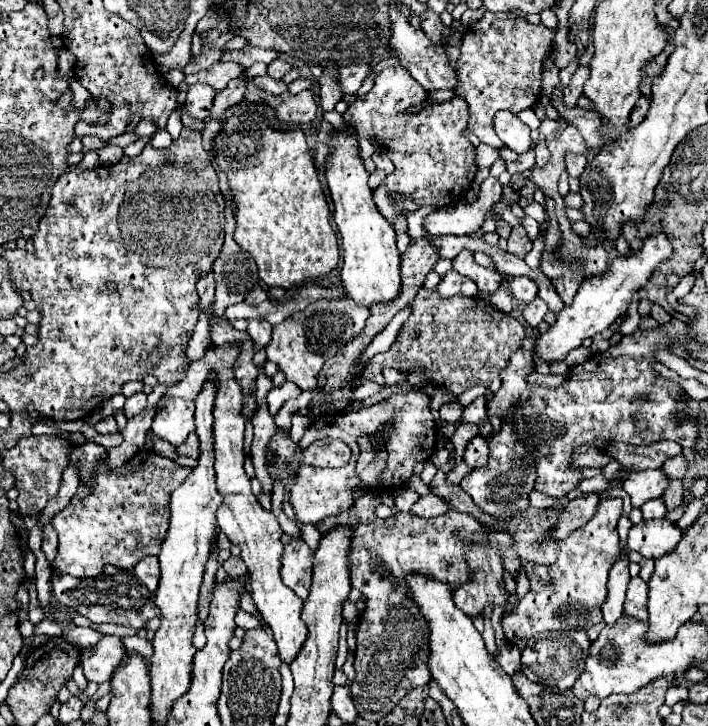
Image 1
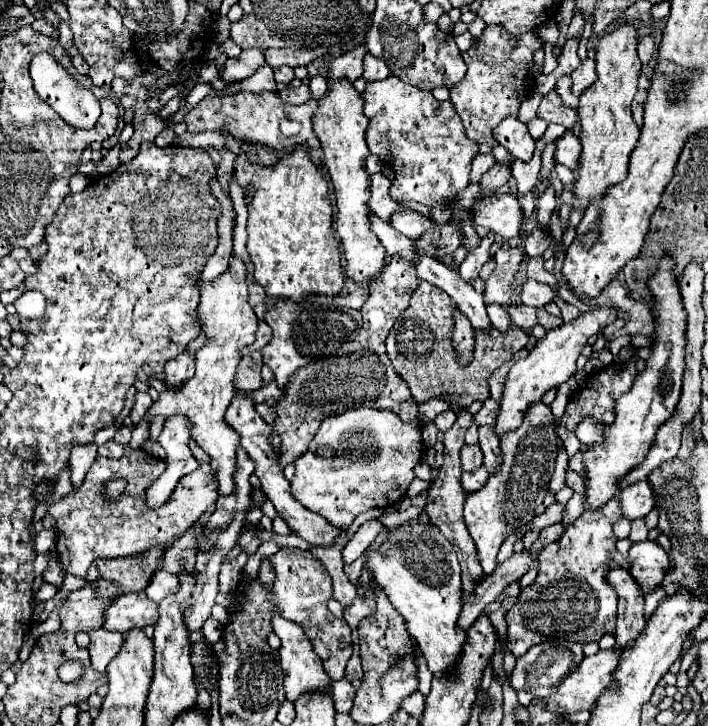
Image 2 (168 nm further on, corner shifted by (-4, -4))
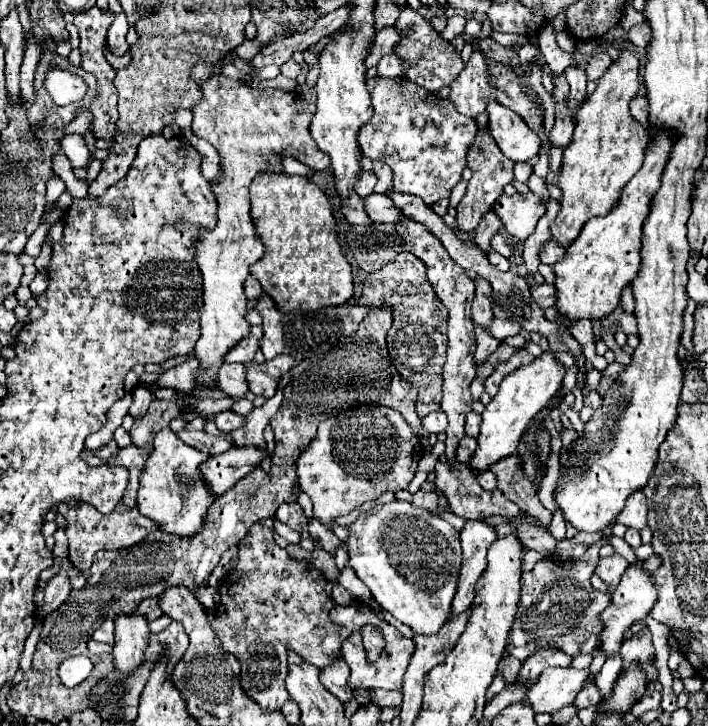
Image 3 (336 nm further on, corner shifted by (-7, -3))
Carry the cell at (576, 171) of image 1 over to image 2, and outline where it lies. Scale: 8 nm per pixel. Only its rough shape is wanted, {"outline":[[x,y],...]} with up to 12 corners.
{"outline":[[573,132],[557,140],[557,164],[577,170],[581,142]]}

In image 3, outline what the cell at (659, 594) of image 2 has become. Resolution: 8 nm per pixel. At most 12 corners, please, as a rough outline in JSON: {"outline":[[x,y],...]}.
{"outline":[[648,629],[626,639],[620,647],[628,669],[644,661],[648,683],[658,681],[654,647]]}

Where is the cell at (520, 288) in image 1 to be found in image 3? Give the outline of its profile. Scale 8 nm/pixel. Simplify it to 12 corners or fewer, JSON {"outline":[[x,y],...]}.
{"outline":[[534,285],[532,299],[546,309],[556,303],[554,285]]}

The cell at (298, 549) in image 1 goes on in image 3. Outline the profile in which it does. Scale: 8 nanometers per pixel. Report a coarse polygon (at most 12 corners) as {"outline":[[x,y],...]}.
{"outline":[[252,525],[212,629],[262,709],[288,649],[322,668],[346,629],[324,575]]}

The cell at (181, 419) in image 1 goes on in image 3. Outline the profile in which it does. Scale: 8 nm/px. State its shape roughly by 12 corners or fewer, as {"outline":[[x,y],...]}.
{"outline":[[174,431],[154,437],[138,509],[164,533],[194,537],[216,501],[208,453]]}

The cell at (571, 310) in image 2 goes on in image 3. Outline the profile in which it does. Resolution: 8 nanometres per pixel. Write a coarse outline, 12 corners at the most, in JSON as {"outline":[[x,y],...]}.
{"outline":[[590,321],[572,325],[572,337],[580,343],[586,361],[602,371],[608,363],[594,351]]}

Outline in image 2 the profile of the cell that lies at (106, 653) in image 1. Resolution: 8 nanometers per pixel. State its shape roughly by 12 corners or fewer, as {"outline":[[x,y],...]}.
{"outline":[[89,632],[91,666],[105,674],[107,664],[123,646],[119,632]]}

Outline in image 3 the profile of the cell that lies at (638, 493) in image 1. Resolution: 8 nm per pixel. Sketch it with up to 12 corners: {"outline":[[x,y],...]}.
{"outline":[[632,493],[618,523],[642,531],[646,527],[646,497]]}

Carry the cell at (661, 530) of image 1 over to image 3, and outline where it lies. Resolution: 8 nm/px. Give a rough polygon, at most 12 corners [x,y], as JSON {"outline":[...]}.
{"outline":[[640,561],[622,575],[600,613],[600,649],[618,653],[622,633],[656,603],[652,575]]}

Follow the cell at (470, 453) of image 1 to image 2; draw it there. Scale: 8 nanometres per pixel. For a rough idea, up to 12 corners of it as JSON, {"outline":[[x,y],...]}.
{"outline":[[479,444],[463,446],[461,466],[473,472],[483,466]]}

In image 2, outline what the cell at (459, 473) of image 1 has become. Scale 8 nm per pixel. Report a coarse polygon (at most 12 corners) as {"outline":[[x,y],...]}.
{"outline":[[463,472],[461,486],[465,492],[479,490],[489,472]]}

